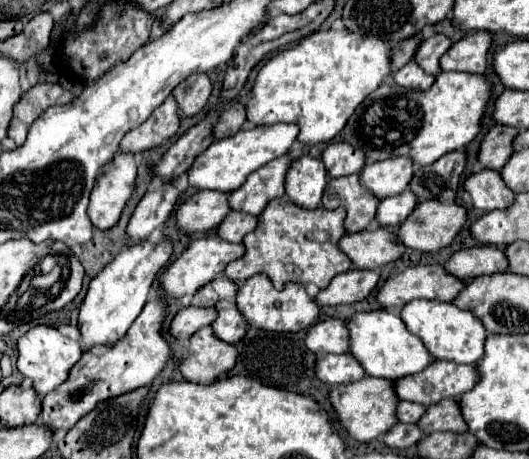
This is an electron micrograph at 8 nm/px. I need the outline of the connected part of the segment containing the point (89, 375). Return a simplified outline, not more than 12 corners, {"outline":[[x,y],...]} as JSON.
{"outline":[[146,302],[122,340],[84,352],[42,398],[68,430],[98,402],[150,386],[172,356],[164,304]]}

